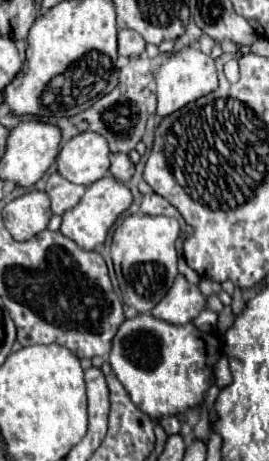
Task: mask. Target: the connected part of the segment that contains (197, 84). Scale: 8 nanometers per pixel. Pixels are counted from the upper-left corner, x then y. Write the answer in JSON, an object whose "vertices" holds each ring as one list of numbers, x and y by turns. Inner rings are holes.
{"vertices":[[182,47,180,51,172,53,168,57,168,61,160,67,160,71,156,73,156,95,158,95,158,111,156,115,166,117,168,113,184,107,190,101,196,101,202,95,212,93,218,87,218,77,216,77,216,65,214,59,206,53,202,53,200,49,192,49,192,47]]}

